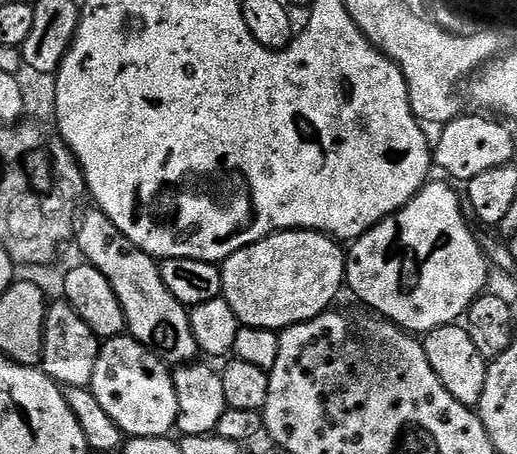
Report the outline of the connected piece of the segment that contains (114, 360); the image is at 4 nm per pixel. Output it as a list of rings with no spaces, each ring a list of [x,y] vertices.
[[[123,334],[101,342],[90,390],[125,436],[168,437],[173,434],[178,417],[178,397],[172,377],[169,364],[138,340]]]

